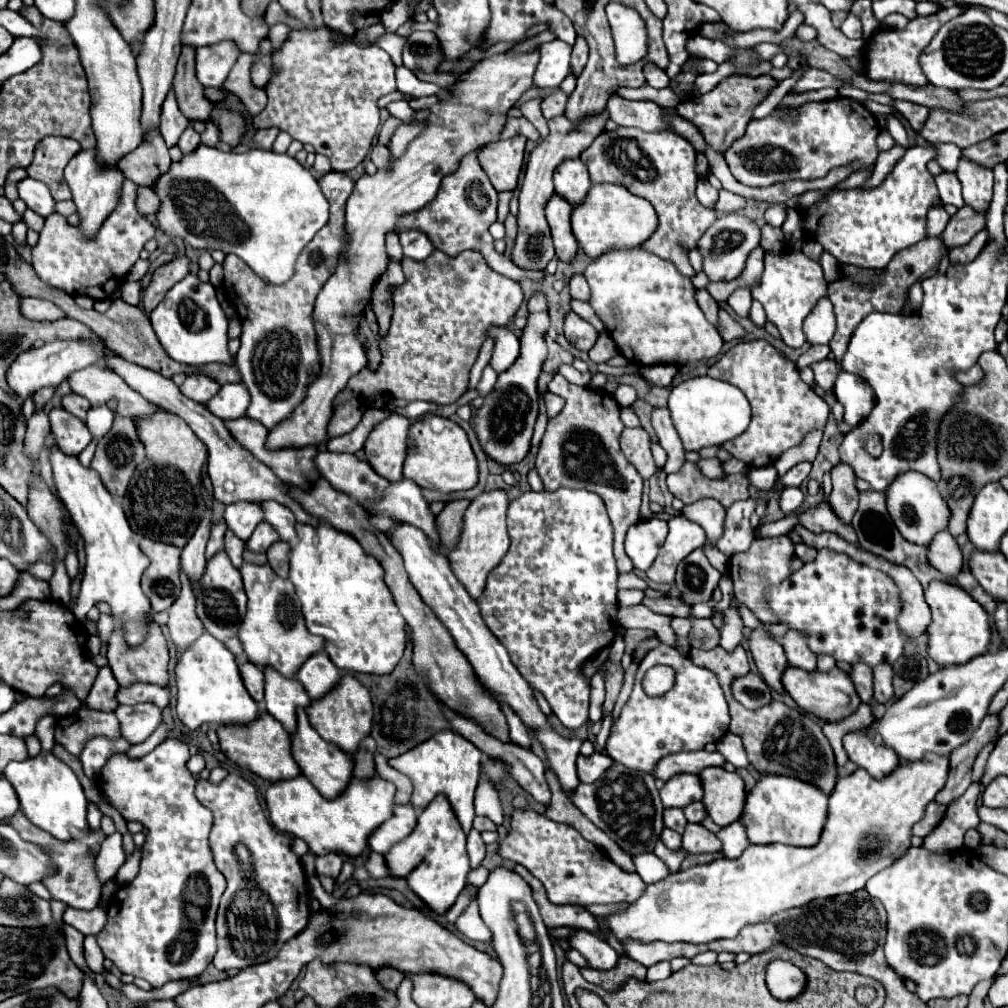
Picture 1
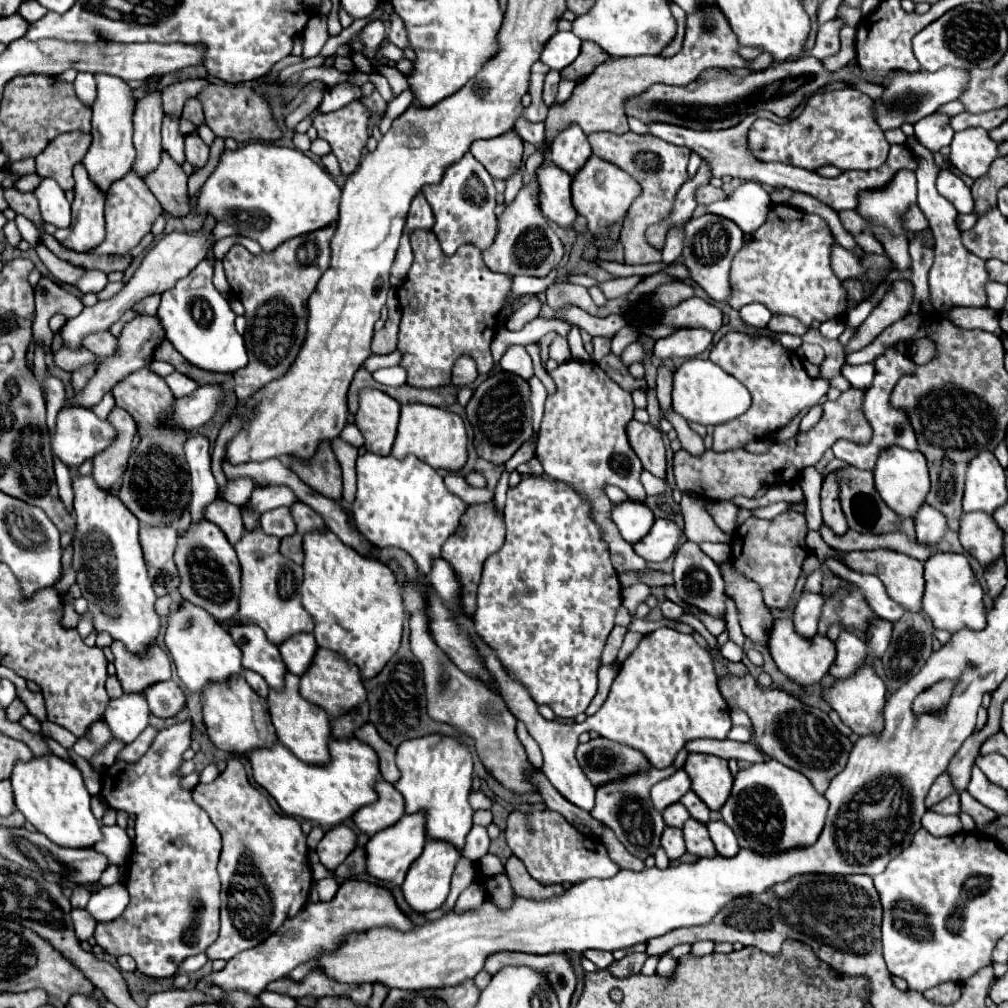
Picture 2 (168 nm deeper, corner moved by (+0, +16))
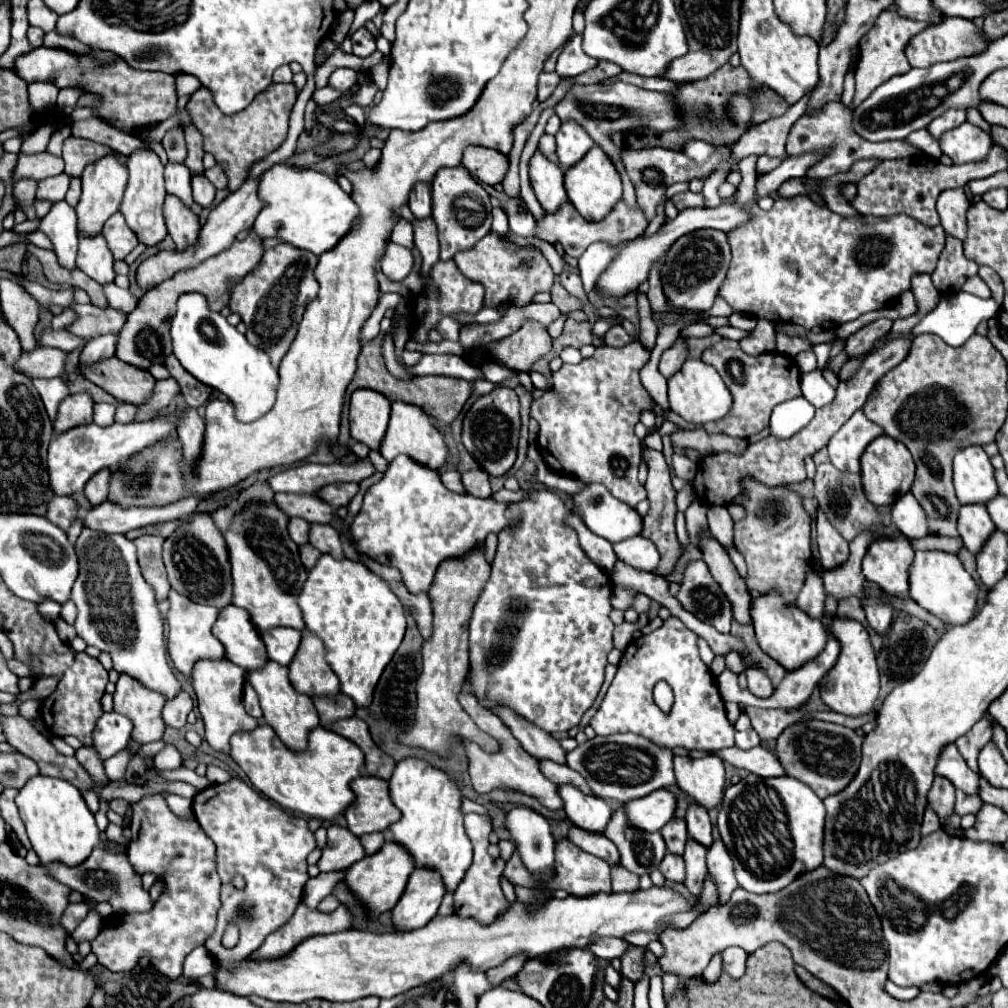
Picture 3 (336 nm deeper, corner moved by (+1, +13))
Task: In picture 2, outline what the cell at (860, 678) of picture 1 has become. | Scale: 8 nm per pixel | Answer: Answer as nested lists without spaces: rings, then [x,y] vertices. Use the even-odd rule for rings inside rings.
[[[841,632],[839,640],[835,642],[837,646],[837,658],[835,664],[831,666],[829,674],[835,678],[849,678],[857,672],[857,668],[865,662],[867,658],[867,646],[861,638],[849,632]]]

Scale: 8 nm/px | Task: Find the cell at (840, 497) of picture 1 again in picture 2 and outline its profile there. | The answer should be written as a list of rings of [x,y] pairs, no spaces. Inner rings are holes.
[[[829,472],[823,480],[821,488],[821,510],[823,510],[823,522],[831,526],[835,534],[845,534],[847,532],[847,520],[845,514],[841,512],[841,502],[839,502],[839,484],[837,484],[837,472]]]

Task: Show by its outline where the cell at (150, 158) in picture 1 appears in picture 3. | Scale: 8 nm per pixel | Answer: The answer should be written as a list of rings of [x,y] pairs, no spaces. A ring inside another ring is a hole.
[[[166,195],[164,219],[166,219],[168,233],[174,239],[178,251],[186,251],[200,237],[200,221],[196,213],[184,207],[180,199],[176,199],[174,195]]]

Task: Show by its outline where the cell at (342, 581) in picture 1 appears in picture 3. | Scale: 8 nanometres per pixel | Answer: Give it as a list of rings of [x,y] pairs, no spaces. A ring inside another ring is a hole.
[[[322,555],[308,573],[298,597],[306,629],[320,635],[326,645],[326,661],[340,679],[340,693],[354,699],[356,707],[372,703],[372,691],[396,649],[404,639],[406,615],[390,585],[350,559],[336,561]]]

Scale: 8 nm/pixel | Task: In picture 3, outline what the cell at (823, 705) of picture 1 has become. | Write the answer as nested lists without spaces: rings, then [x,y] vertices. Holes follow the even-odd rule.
[[[768,591],[768,595],[752,597],[752,627],[756,631],[756,639],[766,655],[776,659],[784,669],[792,671],[802,667],[808,659],[814,659],[828,641],[828,633],[820,619],[812,619],[804,615],[796,605],[790,605],[780,591]]]

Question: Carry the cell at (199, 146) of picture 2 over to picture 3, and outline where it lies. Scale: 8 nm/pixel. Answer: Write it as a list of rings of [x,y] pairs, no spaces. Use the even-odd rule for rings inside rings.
[[[192,177],[192,189],[194,189],[194,201],[200,205],[200,207],[212,207],[212,201],[214,201],[214,185],[204,177]]]

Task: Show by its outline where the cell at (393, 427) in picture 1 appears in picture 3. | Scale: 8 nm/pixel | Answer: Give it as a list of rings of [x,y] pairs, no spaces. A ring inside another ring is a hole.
[[[356,389],[350,397],[350,435],[378,449],[390,419],[390,401],[372,389]]]

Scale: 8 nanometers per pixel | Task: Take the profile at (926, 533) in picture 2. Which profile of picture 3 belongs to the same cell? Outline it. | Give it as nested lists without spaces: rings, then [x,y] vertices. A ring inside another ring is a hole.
[[[912,493],[900,495],[900,499],[896,499],[892,503],[892,523],[898,527],[898,531],[910,539],[920,539],[924,535],[928,535],[928,527],[926,527],[926,513],[920,507],[920,503],[914,499]]]

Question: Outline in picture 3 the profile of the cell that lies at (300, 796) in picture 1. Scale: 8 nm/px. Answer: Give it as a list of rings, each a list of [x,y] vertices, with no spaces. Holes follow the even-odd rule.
[[[260,723],[250,733],[240,731],[232,735],[230,757],[242,767],[252,785],[266,797],[288,811],[322,821],[338,817],[354,801],[350,781],[362,775],[360,769],[364,765],[364,755],[352,741],[322,725],[308,733],[308,747],[304,751],[292,751],[266,723]]]

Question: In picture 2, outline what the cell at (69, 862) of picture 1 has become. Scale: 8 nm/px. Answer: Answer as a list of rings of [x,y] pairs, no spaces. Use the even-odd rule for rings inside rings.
[[[83,884],[75,886],[73,888],[73,896],[71,896],[73,908],[85,908],[87,902],[89,902],[89,896],[91,896],[91,892],[87,890],[87,886],[83,886]]]

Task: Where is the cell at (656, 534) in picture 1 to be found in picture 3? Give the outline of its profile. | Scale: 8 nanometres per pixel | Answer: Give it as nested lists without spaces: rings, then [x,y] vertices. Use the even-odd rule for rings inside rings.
[[[586,483],[584,489],[578,491],[578,493],[572,493],[570,499],[572,499],[572,507],[578,509],[580,519],[584,521],[584,525],[586,525],[592,533],[608,539],[610,543],[624,541],[624,539],[628,539],[628,537],[640,535],[640,531],[642,531],[642,517],[636,513],[636,509],[630,507],[630,505],[626,505],[624,501],[616,499],[616,497],[614,497],[604,485],[600,485],[600,483]]]

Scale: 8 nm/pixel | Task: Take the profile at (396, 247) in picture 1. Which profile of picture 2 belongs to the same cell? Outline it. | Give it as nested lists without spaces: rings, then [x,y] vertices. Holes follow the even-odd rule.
[[[403,232],[401,244],[399,244],[399,248],[397,248],[395,264],[393,264],[393,268],[391,268],[391,284],[393,284],[393,286],[399,286],[399,284],[405,280],[411,264],[413,264],[413,252],[411,252],[411,244],[409,244],[409,234]]]

